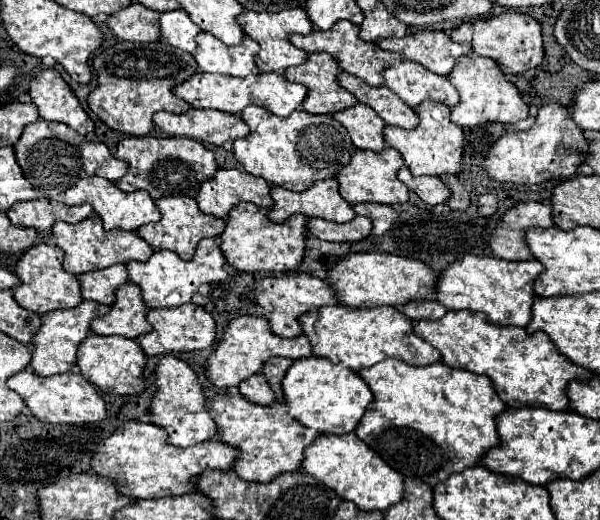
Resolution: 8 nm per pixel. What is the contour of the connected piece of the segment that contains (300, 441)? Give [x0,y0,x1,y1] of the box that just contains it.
[207,393,319,481]

